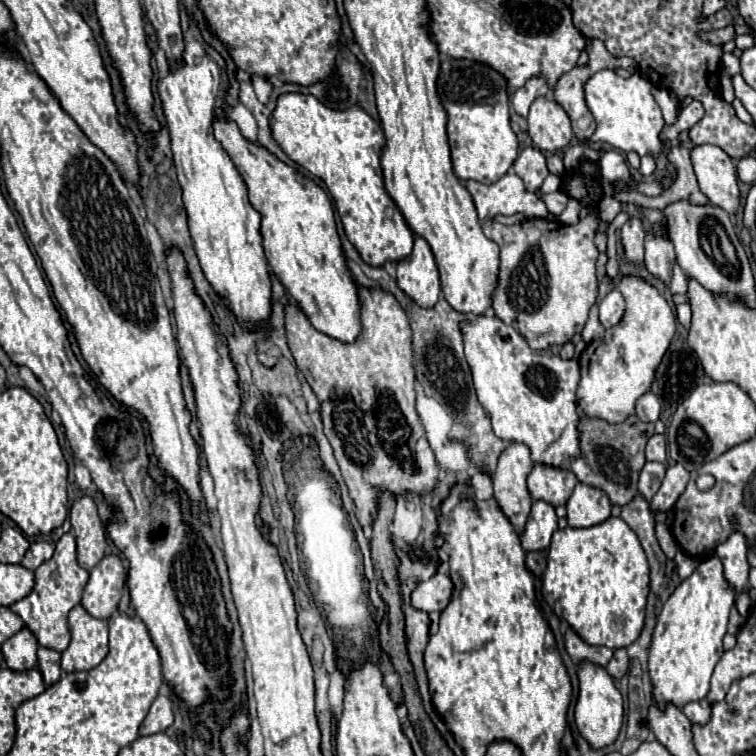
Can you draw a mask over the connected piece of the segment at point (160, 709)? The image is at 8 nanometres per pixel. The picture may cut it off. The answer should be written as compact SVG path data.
M162 692L158 694L158 698L152 702L148 716L144 718L142 726L140 726L140 736L148 736L148 734L158 734L164 732L170 724L172 724L172 702L170 698Z

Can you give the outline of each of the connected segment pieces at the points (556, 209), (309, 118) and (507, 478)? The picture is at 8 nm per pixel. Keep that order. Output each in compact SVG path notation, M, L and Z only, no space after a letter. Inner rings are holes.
M552 192L552 194L546 194L546 196L542 196L542 200L546 202L546 208L554 214L554 216L558 216L564 208L566 208L566 202L568 202L568 196L564 194L564 192Z
M282 94L272 114L272 134L290 160L324 182L338 208L348 240L366 264L382 268L388 260L400 262L410 256L414 234L384 188L380 156L386 136L382 126L360 106L334 112L314 96Z
M510 444L502 452L494 472L494 500L520 536L532 506L532 498L526 488L526 476L532 468L534 462L530 458L530 450L524 444Z

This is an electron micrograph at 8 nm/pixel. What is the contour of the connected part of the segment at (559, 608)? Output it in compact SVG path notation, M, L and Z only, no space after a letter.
M608 518L590 528L556 530L548 550L548 568L542 578L542 596L552 612L570 624L570 628L592 646L606 646L612 650L634 644L644 628L646 598L650 592L650 570L646 554L622 518Z

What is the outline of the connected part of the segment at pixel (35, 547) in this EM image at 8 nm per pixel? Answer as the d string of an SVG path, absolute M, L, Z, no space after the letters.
M34 542L28 548L28 552L26 552L26 556L24 556L24 560L20 564L24 568L28 568L28 570L36 570L42 562L52 558L52 552L54 552L54 548L48 542Z

